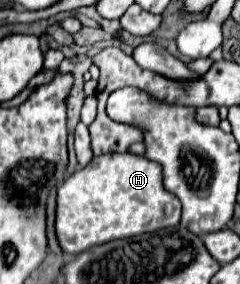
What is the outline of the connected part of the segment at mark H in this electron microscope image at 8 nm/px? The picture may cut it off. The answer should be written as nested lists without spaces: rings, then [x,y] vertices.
[[[105,153],[75,171],[57,189],[57,237],[65,253],[83,253],[115,239],[151,233],[181,221],[181,203],[165,191],[161,165],[135,153]]]

